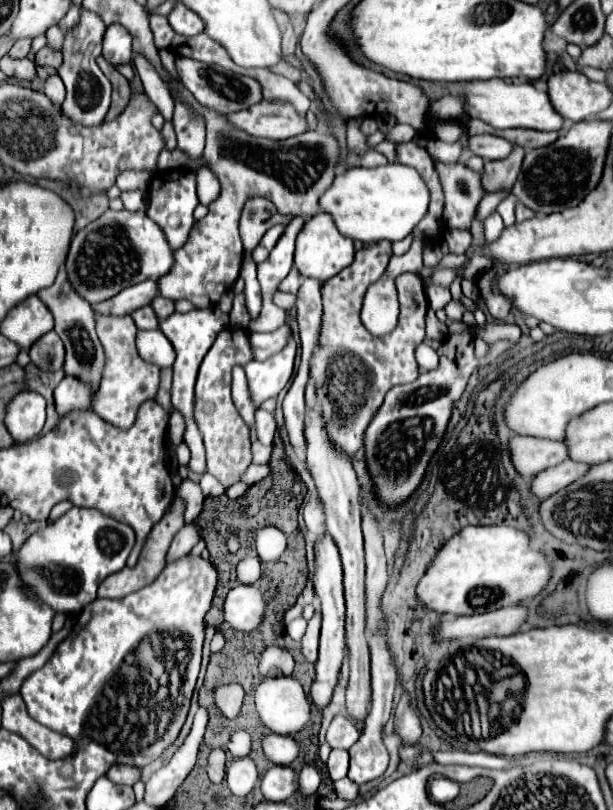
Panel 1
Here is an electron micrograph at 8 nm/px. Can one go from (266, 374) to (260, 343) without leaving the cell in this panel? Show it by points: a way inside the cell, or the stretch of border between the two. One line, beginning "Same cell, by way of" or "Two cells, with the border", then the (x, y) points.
Two cells, with the border (252, 359), (265, 361), (267, 358), (274, 356), (284, 348), (288, 337), (291, 336)

